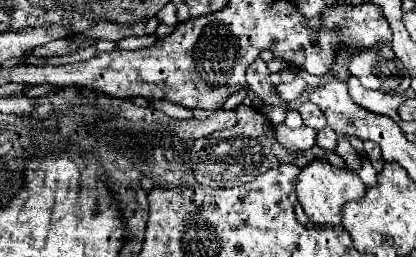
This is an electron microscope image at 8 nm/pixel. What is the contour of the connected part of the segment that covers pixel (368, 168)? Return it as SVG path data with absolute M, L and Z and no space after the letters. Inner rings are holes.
M363 156L361 169L357 174L366 186L372 187L377 184L377 172L366 156Z

